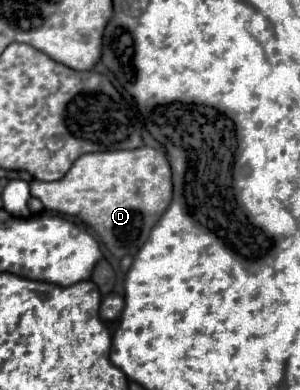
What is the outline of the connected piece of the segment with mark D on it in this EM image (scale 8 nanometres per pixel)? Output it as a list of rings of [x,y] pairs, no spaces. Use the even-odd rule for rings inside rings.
[[[138,147],[138,149],[126,149],[126,151],[98,151],[98,153],[86,153],[78,157],[68,173],[58,181],[30,181],[30,193],[32,197],[38,197],[46,209],[58,211],[64,215],[72,215],[82,219],[86,225],[90,225],[100,241],[106,245],[106,249],[116,255],[134,257],[140,247],[146,243],[152,227],[162,217],[166,207],[172,199],[172,175],[170,175],[170,163],[166,159],[165,152],[152,147]]]

